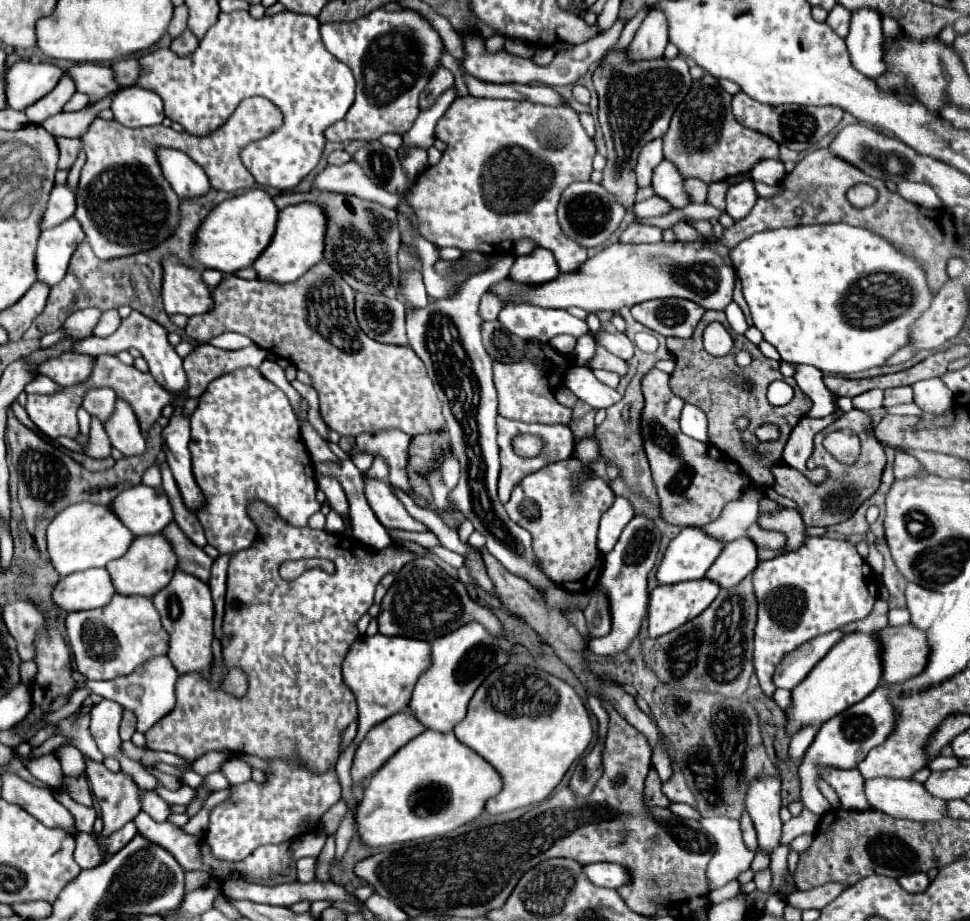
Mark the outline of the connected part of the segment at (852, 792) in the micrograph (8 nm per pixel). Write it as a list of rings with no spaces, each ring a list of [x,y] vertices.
[[[824,767],[822,779],[826,779],[836,795],[840,797],[840,803],[844,809],[870,809],[866,803],[866,797],[862,795],[862,775],[858,775],[858,769],[836,769],[836,767]]]

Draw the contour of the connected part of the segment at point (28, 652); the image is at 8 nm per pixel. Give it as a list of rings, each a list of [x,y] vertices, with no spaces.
[[[8,601],[2,607],[2,617],[8,633],[16,639],[16,649],[22,661],[32,661],[34,657],[34,631],[42,623],[42,613],[30,601]]]

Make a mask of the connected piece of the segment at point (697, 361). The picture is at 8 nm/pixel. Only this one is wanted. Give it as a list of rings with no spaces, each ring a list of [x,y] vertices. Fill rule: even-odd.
[[[706,311],[704,317],[702,317],[702,321],[698,323],[698,327],[696,327],[696,331],[694,331],[694,335],[692,335],[690,339],[686,339],[686,341],[684,341],[684,339],[678,339],[678,337],[666,339],[668,351],[676,357],[676,369],[674,369],[674,373],[672,373],[672,377],[670,377],[670,387],[672,387],[672,391],[678,393],[682,399],[686,399],[686,401],[698,405],[698,407],[706,413],[706,417],[708,417],[708,439],[710,439],[710,443],[712,443],[714,447],[718,447],[720,451],[724,451],[732,461],[736,461],[736,463],[752,477],[754,483],[770,487],[770,485],[774,483],[774,477],[754,477],[754,473],[756,473],[756,475],[760,475],[760,473],[764,475],[764,473],[768,473],[776,463],[780,463],[782,449],[784,449],[784,445],[786,445],[786,441],[788,441],[788,437],[790,437],[790,431],[792,431],[794,425],[810,411],[812,401],[810,401],[810,397],[804,395],[804,393],[800,391],[800,387],[796,385],[796,387],[794,387],[794,399],[792,399],[790,403],[786,403],[786,405],[782,405],[782,407],[770,405],[768,399],[766,399],[766,391],[768,391],[768,385],[770,385],[772,381],[776,381],[776,379],[792,381],[792,383],[796,383],[796,381],[782,377],[782,373],[778,371],[778,361],[772,361],[772,359],[760,355],[760,349],[758,349],[754,343],[750,343],[744,335],[736,335],[734,331],[732,331],[732,339],[734,339],[734,349],[732,349],[732,353],[728,353],[728,355],[724,355],[724,357],[714,357],[714,355],[710,355],[710,353],[704,349],[704,345],[702,345],[702,331],[704,331],[704,327],[706,327],[708,323],[712,323],[712,321],[720,321],[720,323],[730,331],[730,325],[728,325],[726,317],[724,317],[724,311]],[[740,349],[746,349],[746,351],[752,355],[752,365],[748,365],[746,369],[740,369],[740,367],[734,363],[734,353],[738,353]],[[734,377],[744,377],[744,379],[754,381],[754,389],[752,389],[752,391],[742,391],[740,387],[736,387]],[[742,415],[750,419],[750,427],[748,427],[744,433],[740,433],[740,431],[736,429],[736,425],[734,425],[734,421],[736,421],[738,417],[742,417]],[[764,423],[776,423],[776,425],[780,425],[782,437],[780,437],[778,441],[772,441],[772,443],[760,443],[760,441],[758,441],[756,447],[760,447],[760,451],[764,453],[764,457],[760,455],[760,459],[752,459],[752,457],[744,451],[742,441],[750,441],[750,443],[754,445],[754,429],[758,429],[758,427],[764,425]]]

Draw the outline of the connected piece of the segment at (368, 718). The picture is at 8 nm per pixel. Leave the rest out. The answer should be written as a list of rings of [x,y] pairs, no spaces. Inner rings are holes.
[[[362,635],[350,649],[348,657],[344,659],[344,681],[346,685],[352,689],[352,693],[356,695],[358,701],[358,735],[354,737],[354,741],[348,745],[348,749],[342,753],[342,757],[338,759],[336,765],[336,773],[342,785],[342,799],[348,805],[348,811],[344,815],[344,819],[340,821],[340,827],[336,831],[336,857],[342,859],[342,855],[346,853],[346,847],[354,835],[354,823],[356,823],[356,797],[354,797],[354,787],[352,787],[352,779],[350,779],[350,767],[352,767],[352,759],[354,753],[360,745],[360,741],[366,737],[366,733],[376,725],[382,723],[384,719],[388,719],[394,713],[400,711],[408,711],[408,703],[412,699],[412,689],[418,681],[418,675],[422,675],[428,667],[430,667],[430,643],[422,641],[422,639],[406,639],[406,637],[386,637],[386,635],[374,635],[374,637],[366,637]]]

